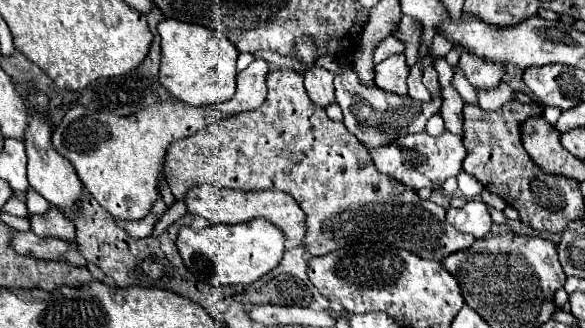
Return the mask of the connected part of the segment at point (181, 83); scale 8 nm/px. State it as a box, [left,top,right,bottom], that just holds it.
[158,19,238,107]

